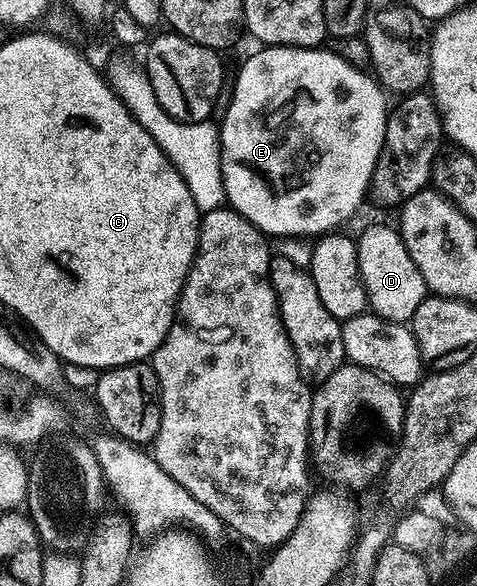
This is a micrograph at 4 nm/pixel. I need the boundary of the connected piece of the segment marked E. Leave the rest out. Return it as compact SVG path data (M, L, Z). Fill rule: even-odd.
M270 45L268 47L258 48L258 53L253 53L241 65L241 70L237 73L237 78L232 78L231 89L233 85L233 94L229 97L229 106L225 109L225 118L219 121L219 128L221 131L221 174L223 175L223 187L225 188L226 202L238 213L243 215L251 222L255 228L260 229L262 233L268 235L270 238L307 238L313 239L318 235L324 235L330 231L336 230L357 208L361 205L361 200L366 200L369 191L369 180L375 171L375 163L379 159L379 151L383 151L383 139L385 138L385 128L389 122L390 110L385 109L385 97L387 98L386 90L382 89L380 84L366 70L356 69L351 63L345 62L339 55L330 52L328 48L318 47L316 49L300 49L299 47L291 47L290 45Z

